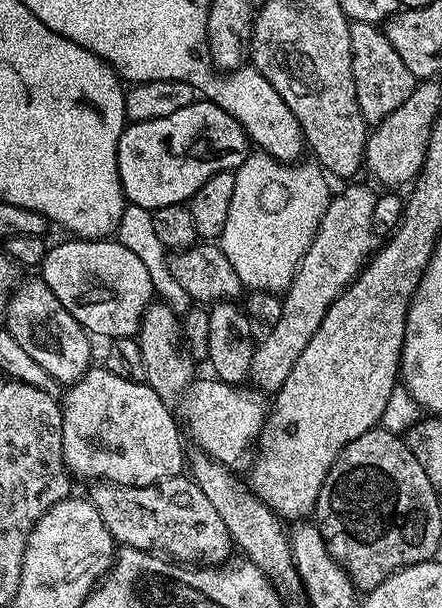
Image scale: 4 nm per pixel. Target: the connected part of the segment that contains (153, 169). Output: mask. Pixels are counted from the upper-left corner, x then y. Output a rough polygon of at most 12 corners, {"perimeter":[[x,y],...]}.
{"perimeter":[[198,99],[130,123],[126,201],[184,205],[251,154],[231,114]]}

